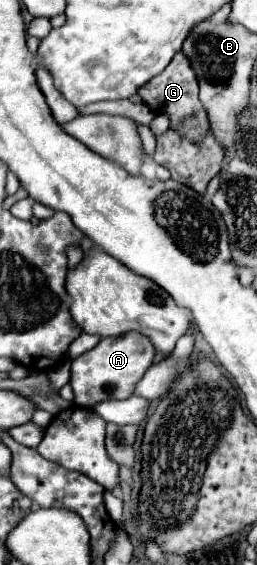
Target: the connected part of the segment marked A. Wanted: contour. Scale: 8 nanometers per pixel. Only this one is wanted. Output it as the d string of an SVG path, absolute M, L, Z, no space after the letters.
M126 333L126 337L100 339L100 343L92 351L72 361L70 385L76 397L74 403L78 407L86 407L86 405L94 405L106 399L130 397L134 391L134 385L142 379L146 369L152 365L154 355L156 355L154 347L140 333Z

